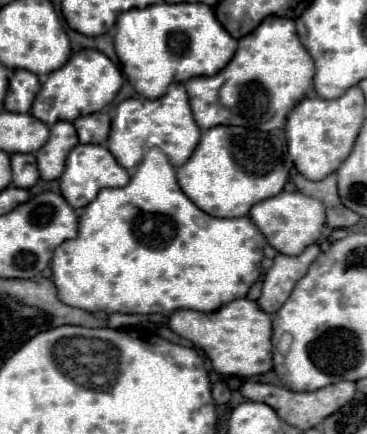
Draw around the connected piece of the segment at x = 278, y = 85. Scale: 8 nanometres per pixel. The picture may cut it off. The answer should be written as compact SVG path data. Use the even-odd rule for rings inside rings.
M272 16L272 18L266 18L252 34L240 38L240 44L232 62L228 62L228 66L220 70L220 74L192 78L184 82L184 86L190 98L194 120L202 130L224 124L224 126L244 126L244 128L270 132L272 128L284 126L288 110L292 110L292 106L296 106L296 102L304 98L308 86L312 84L312 78L314 78L314 60L310 58L308 50L298 40L294 20Z

